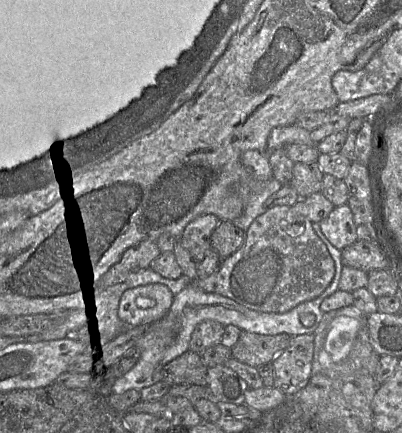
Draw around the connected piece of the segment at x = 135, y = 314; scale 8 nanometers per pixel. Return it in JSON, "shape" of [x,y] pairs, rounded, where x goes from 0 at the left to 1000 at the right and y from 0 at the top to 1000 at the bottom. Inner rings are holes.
{"shape":[[[398,654],[323,665],[299,688],[294,737],[318,753],[376,751],[415,727],[433,686],[420,663]]]}

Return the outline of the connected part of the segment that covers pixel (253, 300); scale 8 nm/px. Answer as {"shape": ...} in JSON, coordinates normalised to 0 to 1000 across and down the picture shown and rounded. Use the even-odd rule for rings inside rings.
{"shape":[[[756,460],[724,476],[679,476],[614,529],[604,566],[565,594],[547,624],[478,654],[510,674],[540,677],[634,718],[714,721],[791,686],[831,637],[831,605],[776,527]]]}

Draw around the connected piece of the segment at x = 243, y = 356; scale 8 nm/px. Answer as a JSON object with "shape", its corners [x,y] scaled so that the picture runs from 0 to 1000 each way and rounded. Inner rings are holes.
{"shape":[[[602,764],[592,790],[577,804],[577,824],[592,834],[644,848],[679,829],[719,797],[726,776],[711,769],[652,774]]]}

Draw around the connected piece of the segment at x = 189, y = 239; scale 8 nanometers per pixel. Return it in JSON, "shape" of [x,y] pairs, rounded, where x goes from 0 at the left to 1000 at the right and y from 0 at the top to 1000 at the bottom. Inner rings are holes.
{"shape":[[[502,497],[473,513],[445,550],[490,607],[505,603],[527,577],[525,545],[547,513],[535,497]]]}

